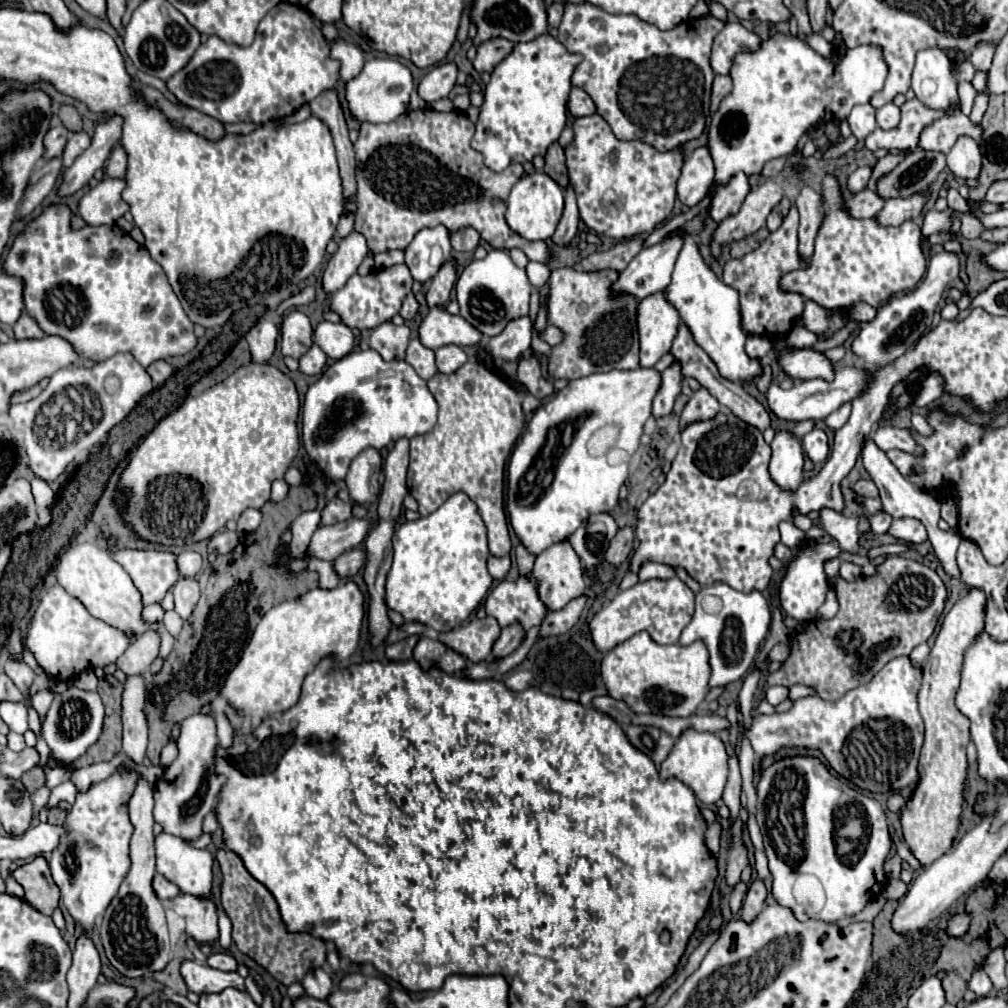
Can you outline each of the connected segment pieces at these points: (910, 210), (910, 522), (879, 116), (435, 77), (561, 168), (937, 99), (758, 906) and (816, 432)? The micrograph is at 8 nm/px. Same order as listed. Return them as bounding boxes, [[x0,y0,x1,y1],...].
[[876,192,928,226],[888,518,928,544],[876,104,900,130],[418,62,458,102],[544,142,568,188],[912,48,960,112],[742,878,766,920],[802,428,830,464]]

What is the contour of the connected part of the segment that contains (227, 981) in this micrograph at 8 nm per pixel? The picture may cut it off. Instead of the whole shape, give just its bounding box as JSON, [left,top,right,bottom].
[182,960,246,994]

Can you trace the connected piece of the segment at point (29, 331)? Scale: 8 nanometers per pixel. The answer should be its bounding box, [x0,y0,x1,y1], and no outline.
[14,310,44,338]

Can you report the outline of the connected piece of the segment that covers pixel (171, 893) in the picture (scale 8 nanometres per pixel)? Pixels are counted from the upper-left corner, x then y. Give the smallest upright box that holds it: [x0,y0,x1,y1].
[152,874,178,900]

